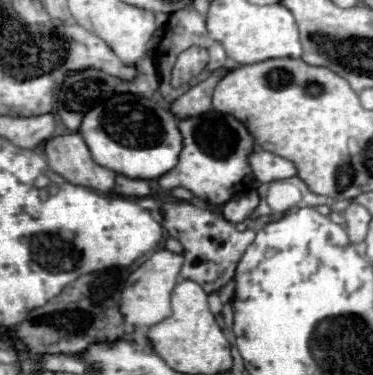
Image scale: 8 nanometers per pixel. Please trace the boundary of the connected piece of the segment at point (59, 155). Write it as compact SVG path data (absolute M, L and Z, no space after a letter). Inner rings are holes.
M79 132L55 136L45 142L47 164L71 184L79 184L97 192L111 192L115 186L115 172L95 164Z

